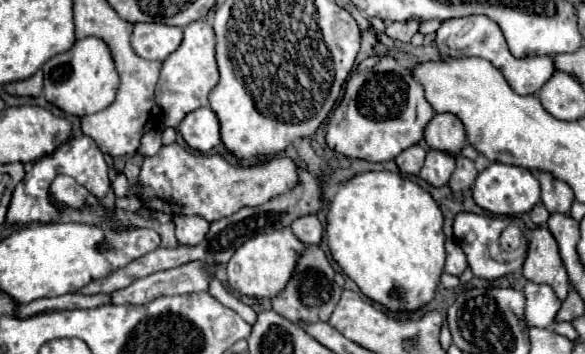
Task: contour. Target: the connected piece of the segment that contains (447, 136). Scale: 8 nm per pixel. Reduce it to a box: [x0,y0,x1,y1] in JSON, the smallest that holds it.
[425,112,467,154]

